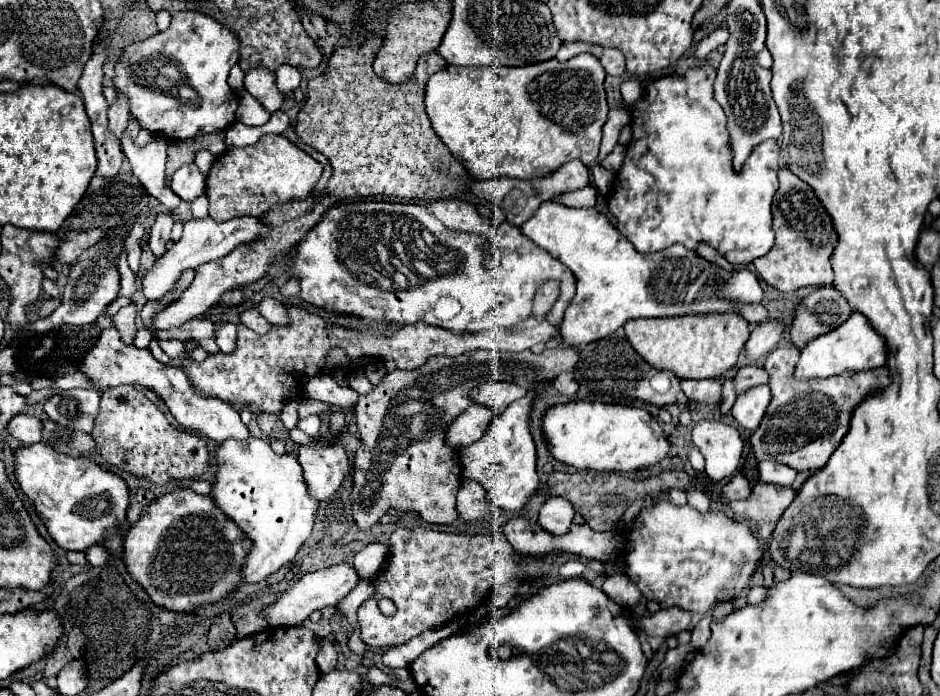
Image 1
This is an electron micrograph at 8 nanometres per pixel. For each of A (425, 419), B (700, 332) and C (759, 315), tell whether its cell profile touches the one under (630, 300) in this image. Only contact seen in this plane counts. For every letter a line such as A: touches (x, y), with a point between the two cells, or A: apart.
A: touches (571, 346)
B: touches (681, 315)
C: touches (748, 304)

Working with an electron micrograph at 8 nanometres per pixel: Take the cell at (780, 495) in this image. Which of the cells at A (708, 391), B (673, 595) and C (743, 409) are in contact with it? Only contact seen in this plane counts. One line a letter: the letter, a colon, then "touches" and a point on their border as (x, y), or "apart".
A: apart
B: touches (748, 523)
C: apart

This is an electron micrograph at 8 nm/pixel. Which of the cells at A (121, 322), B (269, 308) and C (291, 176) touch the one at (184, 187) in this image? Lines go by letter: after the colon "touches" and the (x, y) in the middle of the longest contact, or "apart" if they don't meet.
A: apart
B: apart
C: touches (205, 183)

